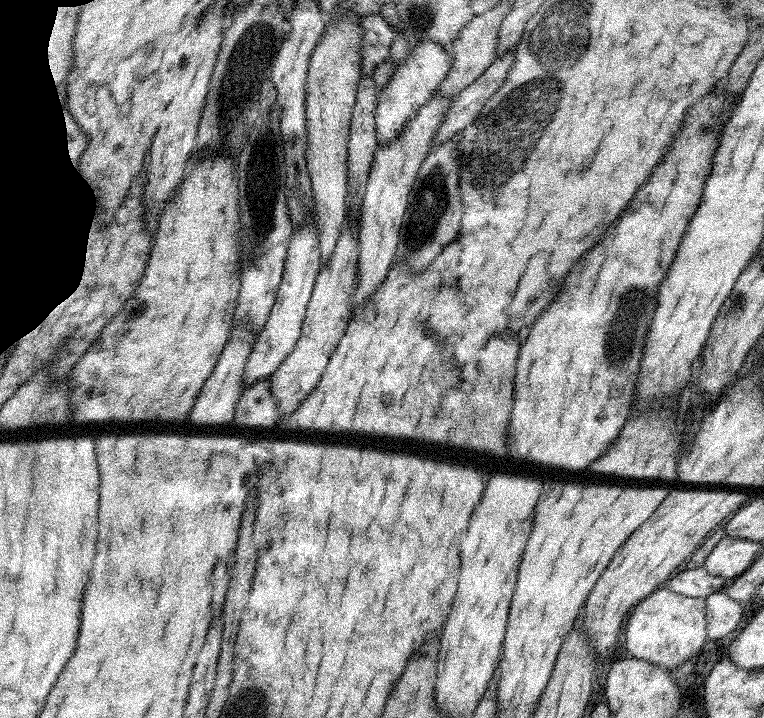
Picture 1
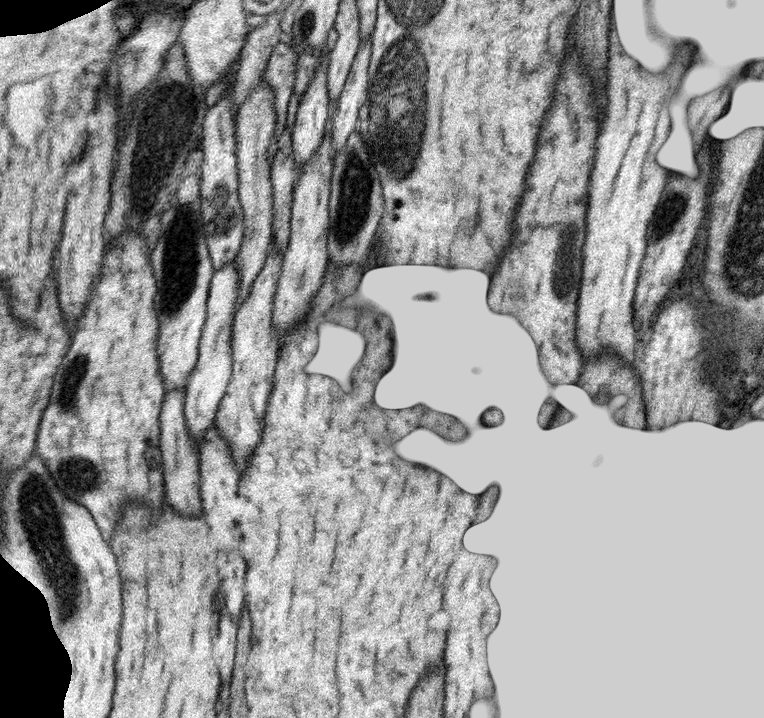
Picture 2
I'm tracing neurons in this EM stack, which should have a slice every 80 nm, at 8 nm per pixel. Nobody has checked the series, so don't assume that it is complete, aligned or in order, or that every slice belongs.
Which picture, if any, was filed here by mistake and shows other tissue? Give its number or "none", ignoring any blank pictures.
none

